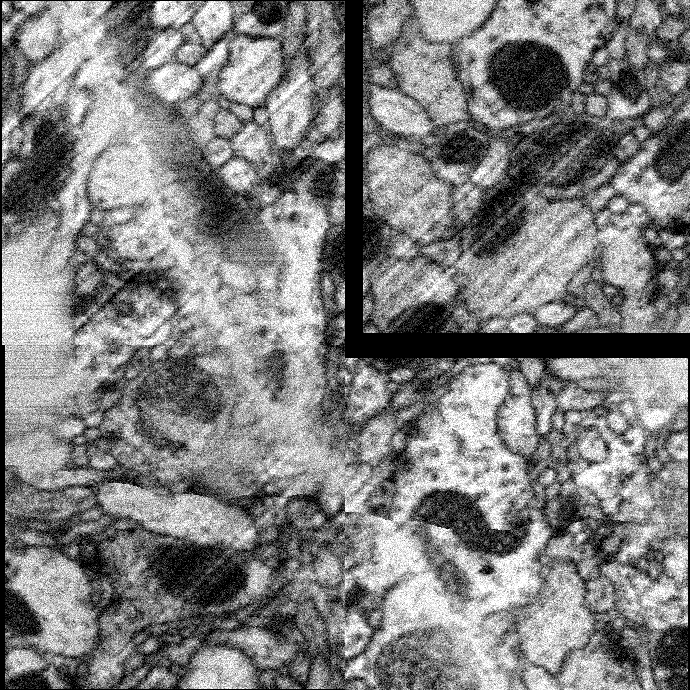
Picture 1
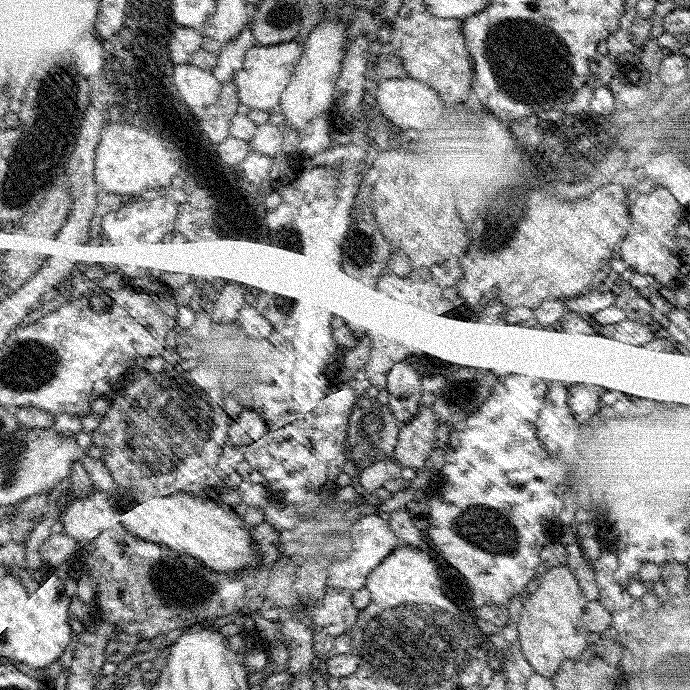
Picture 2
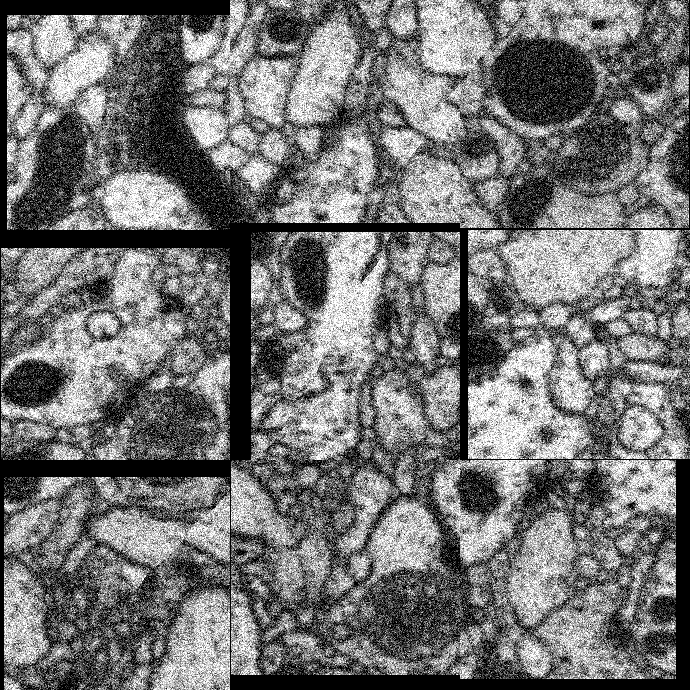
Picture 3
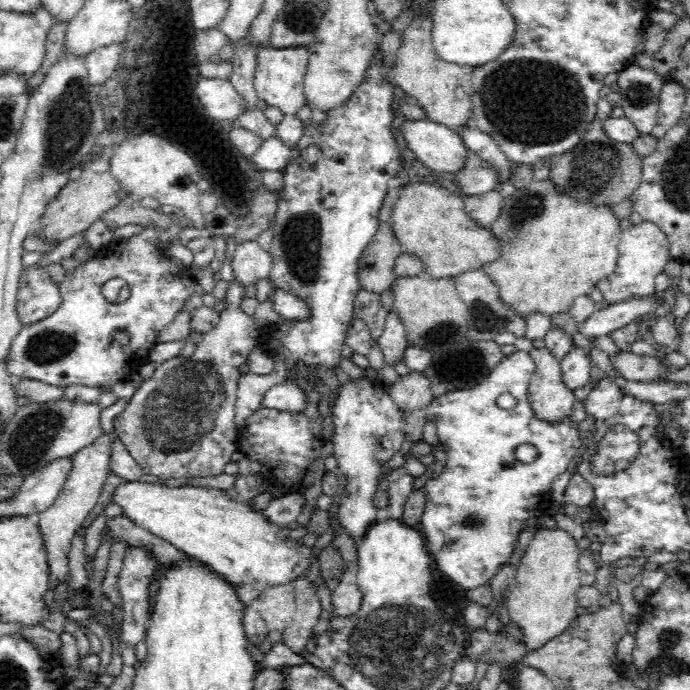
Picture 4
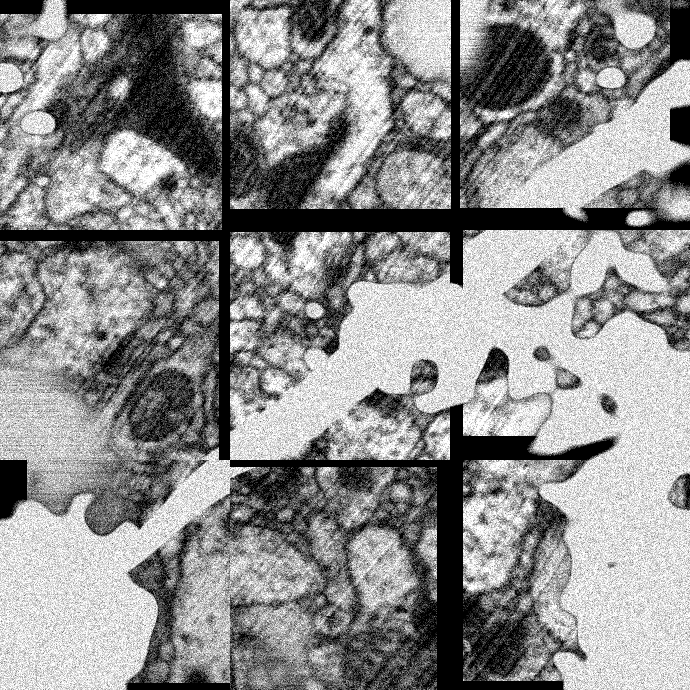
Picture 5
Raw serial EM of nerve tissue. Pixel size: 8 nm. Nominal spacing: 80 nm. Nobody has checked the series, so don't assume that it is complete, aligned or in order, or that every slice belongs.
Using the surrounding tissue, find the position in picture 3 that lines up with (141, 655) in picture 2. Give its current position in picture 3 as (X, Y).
(148, 635)

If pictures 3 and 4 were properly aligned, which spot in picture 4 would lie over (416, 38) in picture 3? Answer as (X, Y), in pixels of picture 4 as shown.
(428, 29)

